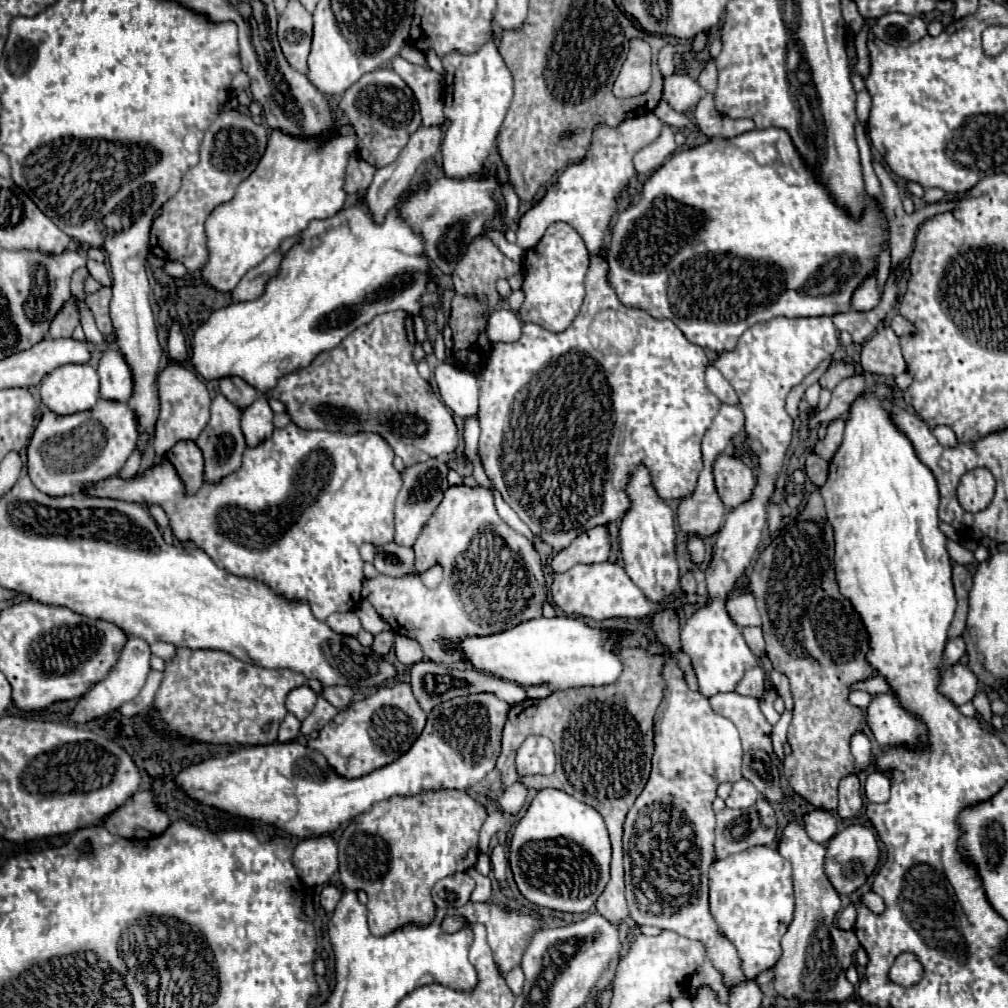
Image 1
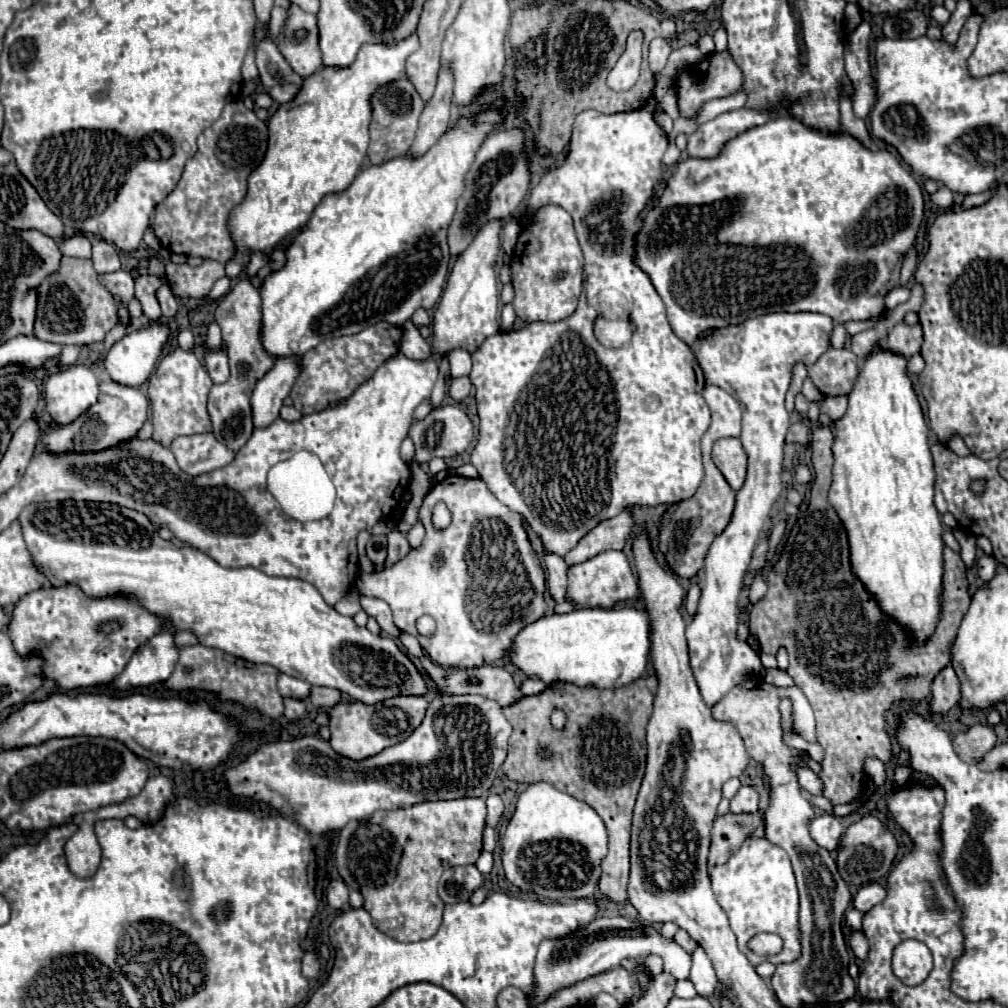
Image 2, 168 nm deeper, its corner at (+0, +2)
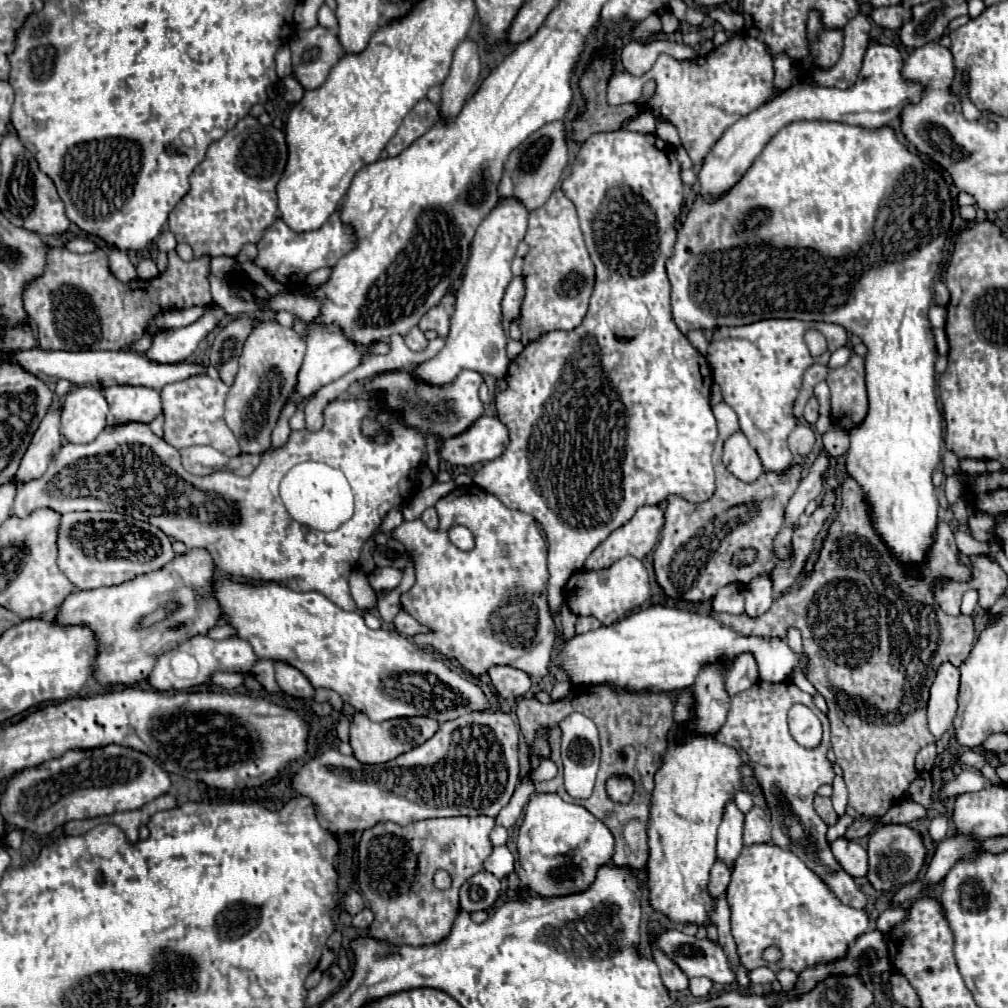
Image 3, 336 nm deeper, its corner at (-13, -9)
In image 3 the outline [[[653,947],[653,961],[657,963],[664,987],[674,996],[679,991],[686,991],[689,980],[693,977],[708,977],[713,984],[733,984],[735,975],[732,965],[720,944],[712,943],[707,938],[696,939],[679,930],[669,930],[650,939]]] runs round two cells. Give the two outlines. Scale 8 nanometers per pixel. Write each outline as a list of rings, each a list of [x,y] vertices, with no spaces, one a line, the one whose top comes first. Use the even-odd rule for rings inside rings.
[[[669,930],[660,935],[656,934],[650,941],[651,946],[668,957],[672,963],[677,964],[689,980],[693,977],[708,977],[713,984],[733,984],[735,981],[732,965],[720,944],[712,943],[707,938],[696,939],[695,936],[684,934],[682,930]]]
[[[653,948],[653,961],[657,963],[664,987],[674,996],[679,991],[686,991],[689,987],[689,978],[680,970],[677,964],[672,963],[668,957],[656,948]]]

